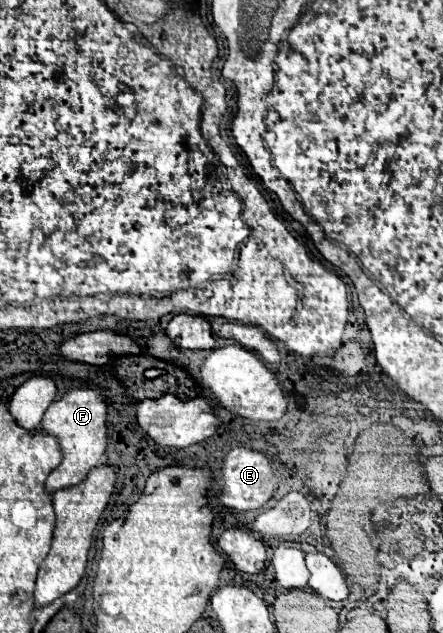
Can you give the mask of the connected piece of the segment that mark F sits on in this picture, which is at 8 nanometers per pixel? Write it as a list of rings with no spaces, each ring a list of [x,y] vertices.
[[[76,389],[66,393],[62,399],[54,401],[48,411],[44,413],[40,429],[52,437],[58,439],[62,449],[62,461],[60,465],[48,475],[46,481],[46,493],[54,495],[60,489],[68,489],[78,485],[88,471],[98,463],[102,453],[106,451],[106,403],[104,397],[94,393],[92,389]]]

